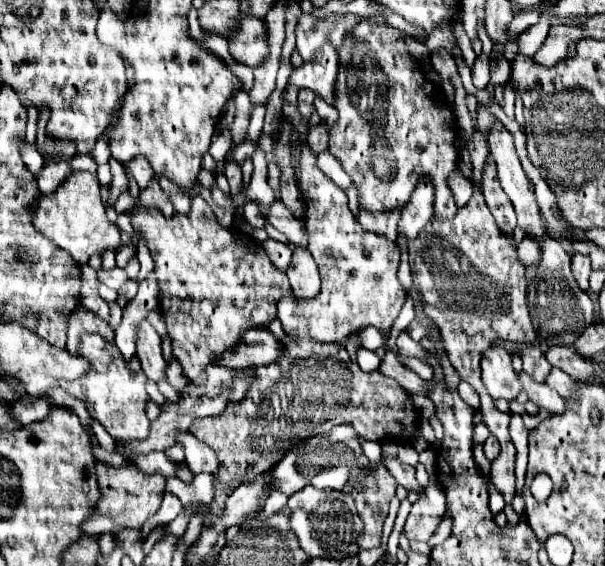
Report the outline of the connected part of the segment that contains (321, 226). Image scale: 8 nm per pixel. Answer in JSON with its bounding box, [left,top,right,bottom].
[278,132,406,345]

